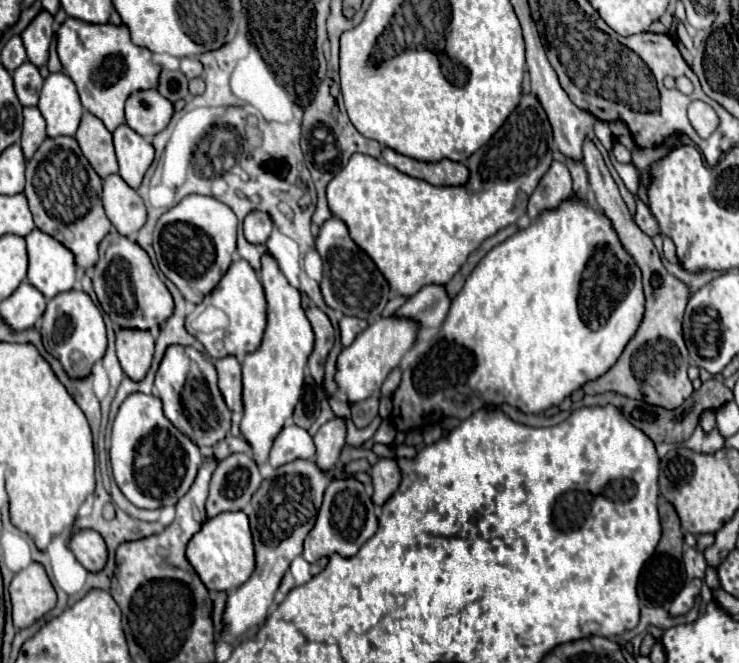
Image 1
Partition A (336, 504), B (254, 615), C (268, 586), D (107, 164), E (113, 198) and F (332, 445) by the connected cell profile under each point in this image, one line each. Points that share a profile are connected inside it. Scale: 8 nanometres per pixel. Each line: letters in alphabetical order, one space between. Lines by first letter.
A
B C
D
E
F

